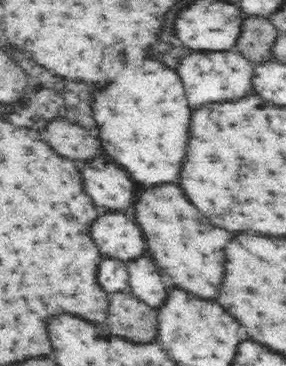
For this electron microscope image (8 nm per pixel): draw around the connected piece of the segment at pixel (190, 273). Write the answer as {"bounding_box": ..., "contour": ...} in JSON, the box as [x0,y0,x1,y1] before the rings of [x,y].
{"bounding_box":[136,184,234,298],"contour":[[[176,184],[144,190],[140,204],[136,204],[136,220],[146,234],[148,248],[160,270],[172,276],[176,286],[200,298],[218,298],[224,272],[224,248],[234,238],[232,232],[212,226]]]}

